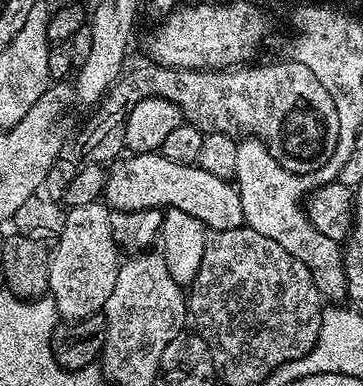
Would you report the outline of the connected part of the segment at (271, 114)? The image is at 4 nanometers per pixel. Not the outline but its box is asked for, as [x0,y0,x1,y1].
[79,59,337,173]

